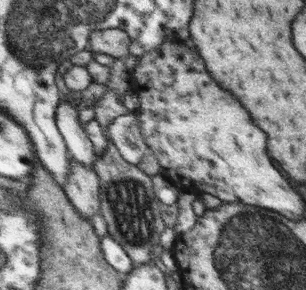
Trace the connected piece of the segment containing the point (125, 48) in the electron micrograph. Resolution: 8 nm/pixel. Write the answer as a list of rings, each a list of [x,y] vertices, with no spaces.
[[[110,28],[92,34],[89,50],[128,61],[131,59],[131,47],[132,39],[129,33],[118,28]]]

